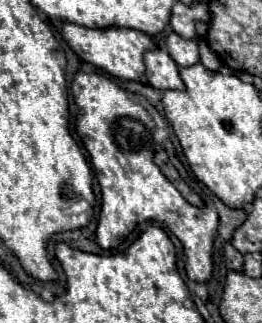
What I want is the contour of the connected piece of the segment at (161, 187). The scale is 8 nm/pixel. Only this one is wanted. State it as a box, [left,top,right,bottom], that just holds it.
[71,73,219,283]

